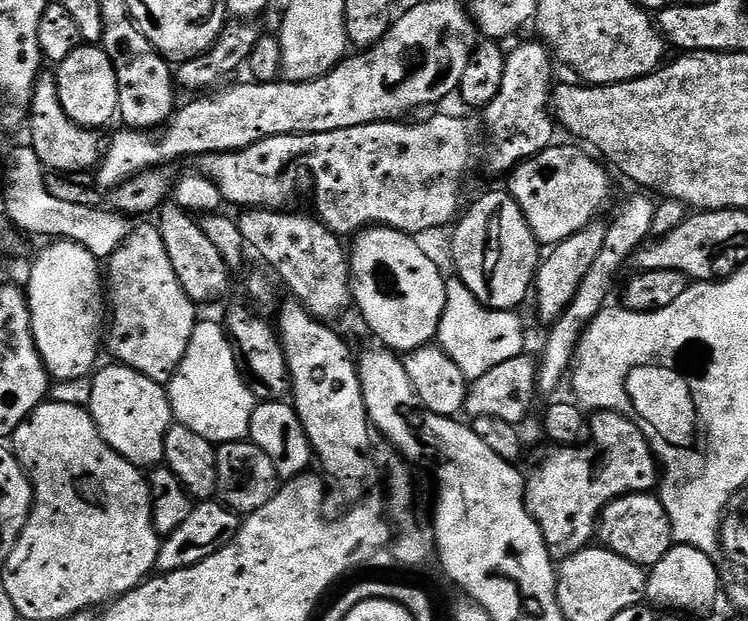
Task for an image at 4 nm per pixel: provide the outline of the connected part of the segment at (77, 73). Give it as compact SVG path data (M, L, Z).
M81 46L78 50L74 50L74 54L70 54L70 58L66 58L66 62L62 62L55 69L54 79L62 110L68 115L69 120L74 121L78 126L104 130L112 119L113 121L117 119L119 110L118 77L110 58L100 46Z

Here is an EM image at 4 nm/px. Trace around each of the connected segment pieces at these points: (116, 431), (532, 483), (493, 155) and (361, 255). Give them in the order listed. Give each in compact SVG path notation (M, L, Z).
M112 362L109 365L109 368L100 368L91 377L92 393L87 409L102 438L114 451L141 470L155 469L164 464L166 434L174 423L165 385L146 378L146 374L138 374L138 370L127 368L122 363Z
M596 412L591 421L592 438L588 443L556 450L560 452L554 453L526 484L528 513L538 522L548 551L556 558L572 556L593 543L600 513L611 500L629 496L632 492L651 493L658 484L658 461L645 429L633 417L622 412Z
M543 43L520 44L513 52L507 53L506 74L502 76L502 90L483 108L482 128L488 136L488 168L492 172L511 173L518 165L523 164L531 156L544 152L553 147L552 124L554 128L554 112L552 109L552 93L554 79L552 80L552 64L554 57Z
M373 226L365 228L363 232L355 237L356 245L350 248L350 263L351 263L351 279L354 281L352 285L352 294L354 297L355 307L360 307L360 312L364 315L364 320L368 323L368 328L377 336L379 343L385 348L392 349L397 354L407 354L418 350L419 348L429 347L437 339L437 332L439 330L439 322L442 318L443 310L446 309L447 286L445 284L446 276L440 273L440 268L434 261L428 257L428 252L419 244L415 235L407 232L400 232L397 228L381 228Z

